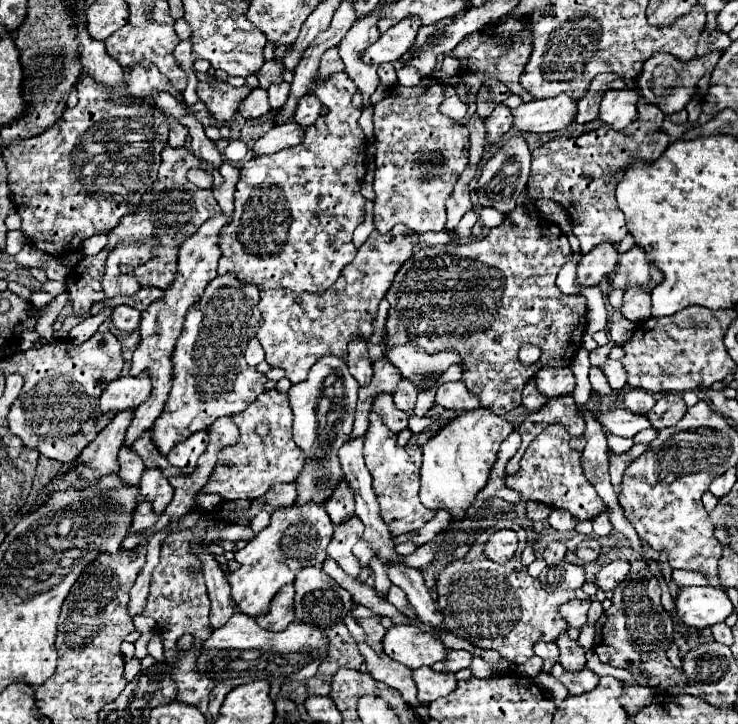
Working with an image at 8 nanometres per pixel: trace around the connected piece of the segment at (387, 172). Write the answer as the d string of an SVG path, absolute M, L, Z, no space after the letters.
M426 77L418 87L394 85L390 93L374 105L376 175L374 175L374 225L386 233L396 223L406 223L416 233L444 231L446 199L468 165L464 143L468 129L444 117L438 107L444 101L442 85Z

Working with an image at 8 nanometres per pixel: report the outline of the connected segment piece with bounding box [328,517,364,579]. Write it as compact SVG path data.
M350 517L342 525L334 527L334 537L328 545L328 557L332 557L350 577L358 577L360 563L352 555L352 547L356 541L360 541L364 533L364 523L358 517Z

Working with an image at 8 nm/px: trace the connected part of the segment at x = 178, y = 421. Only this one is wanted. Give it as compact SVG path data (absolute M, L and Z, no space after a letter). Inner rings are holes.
M226 273L222 277L216 277L208 285L208 291L204 291L200 305L188 311L182 325L182 335L172 355L174 379L172 379L172 391L166 401L166 409L172 413L162 413L152 427L152 441L162 455L168 455L176 443L188 439L192 433L208 429L218 417L224 417L224 415L232 417L244 411L264 391L264 383L268 381L266 375L258 373L254 367L248 367L248 363L244 361L246 345L252 337L256 337L256 331L260 327L258 301L260 301L260 289L256 285L240 285L236 277Z

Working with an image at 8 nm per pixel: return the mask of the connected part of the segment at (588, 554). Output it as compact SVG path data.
M586 539L582 541L578 547L576 547L576 555L584 561L584 563L590 563L590 561L596 561L598 555L602 551L602 545L594 539Z

